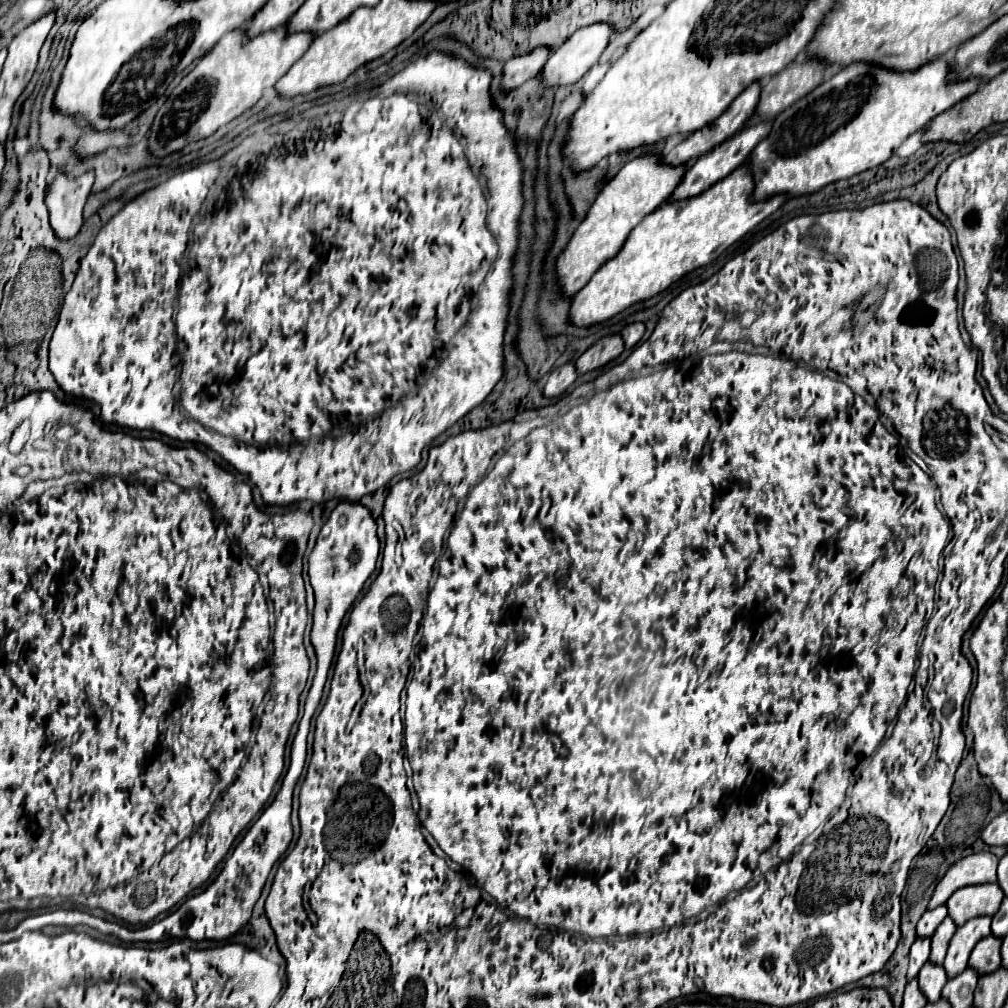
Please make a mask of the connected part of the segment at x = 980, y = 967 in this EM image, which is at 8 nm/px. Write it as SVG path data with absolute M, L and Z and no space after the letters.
M987 935L975 945L975 951L971 953L969 967L975 967L979 975L991 973L999 969L1001 965L1001 939L995 935Z

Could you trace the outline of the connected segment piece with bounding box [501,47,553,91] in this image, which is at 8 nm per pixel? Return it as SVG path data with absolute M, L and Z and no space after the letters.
M535 47L533 51L525 53L525 55L517 55L513 59L509 59L505 63L505 79L501 83L501 87L505 91L511 91L515 87L521 87L525 81L529 81L531 77L539 75L543 65L547 63L549 55L551 55L551 47Z

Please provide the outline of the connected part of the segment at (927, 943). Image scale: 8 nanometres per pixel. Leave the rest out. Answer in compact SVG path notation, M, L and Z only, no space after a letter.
M917 937L915 943L911 945L911 953L909 953L909 973L907 973L907 979L917 977L919 969L929 959L929 951L931 951L931 939L929 937Z

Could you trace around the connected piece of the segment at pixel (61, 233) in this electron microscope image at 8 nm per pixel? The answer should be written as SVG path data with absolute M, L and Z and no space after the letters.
M57 171L53 183L45 191L45 205L49 209L51 227L61 239L75 237L83 225L83 207L95 183L95 171L87 171L79 177L69 177L65 171Z

